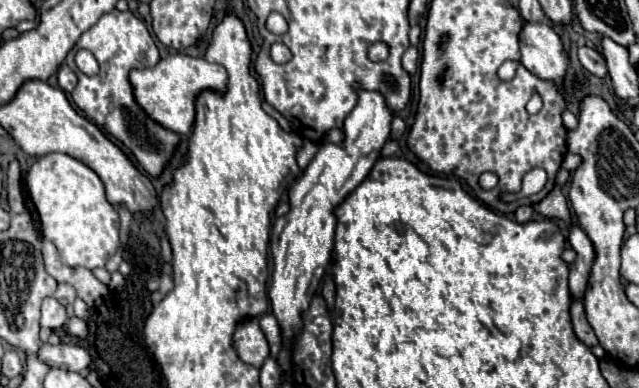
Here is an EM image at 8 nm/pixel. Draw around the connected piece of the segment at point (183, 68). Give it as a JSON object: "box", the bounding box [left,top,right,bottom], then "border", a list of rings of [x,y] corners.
{"box":[130,54,228,136],"border":[[[172,54],[162,58],[152,68],[130,72],[130,82],[134,86],[138,104],[142,104],[148,116],[158,120],[158,124],[162,124],[164,128],[170,128],[172,132],[190,136],[194,128],[194,118],[196,118],[196,98],[202,94],[202,90],[224,94],[228,74],[224,66],[212,64],[206,58],[196,58],[188,54]]]}

